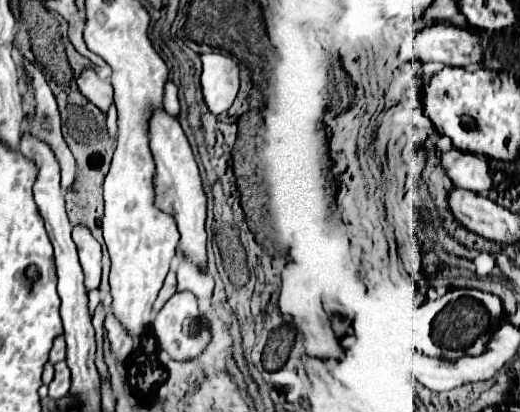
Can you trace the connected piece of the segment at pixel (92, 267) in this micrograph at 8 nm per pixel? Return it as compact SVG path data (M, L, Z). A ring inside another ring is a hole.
M76 225L72 237L76 247L80 249L80 263L84 267L86 287L88 291L92 291L100 285L102 277L102 245L94 239L92 231L86 225Z

